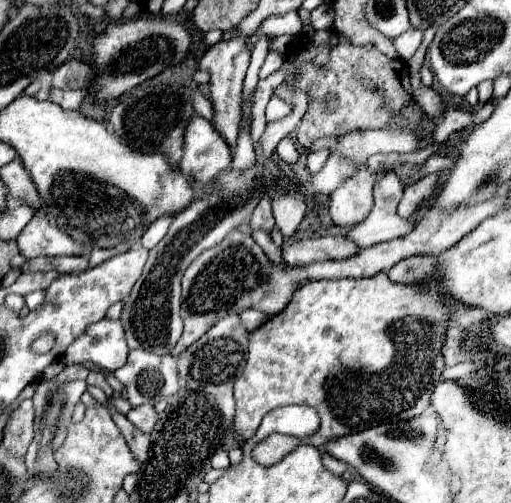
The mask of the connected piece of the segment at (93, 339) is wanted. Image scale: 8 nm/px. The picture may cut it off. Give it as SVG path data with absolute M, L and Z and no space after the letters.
M103 318L87 326L87 330L67 348L65 364L79 364L79 362L95 362L101 368L115 372L127 362L127 340L121 320Z

